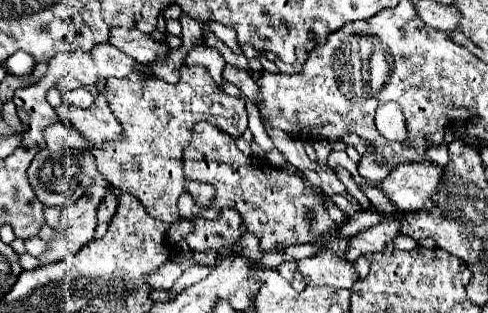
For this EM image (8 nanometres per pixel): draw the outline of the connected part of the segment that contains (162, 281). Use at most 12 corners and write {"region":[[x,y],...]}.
{"region":[[165,262],[145,282],[169,290],[183,274],[179,264]]}

